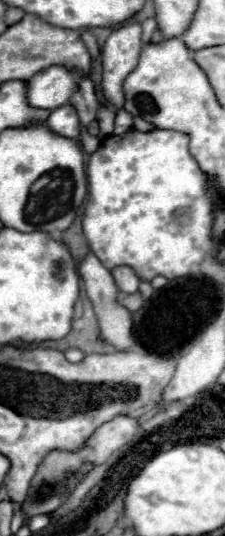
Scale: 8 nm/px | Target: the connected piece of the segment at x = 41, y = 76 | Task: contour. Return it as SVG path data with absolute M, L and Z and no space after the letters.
M48 67L48 71L40 71L28 81L26 101L30 107L52 111L52 109L58 109L68 103L68 99L72 95L72 87L76 87L76 75L72 75L72 71L64 71L64 67Z

